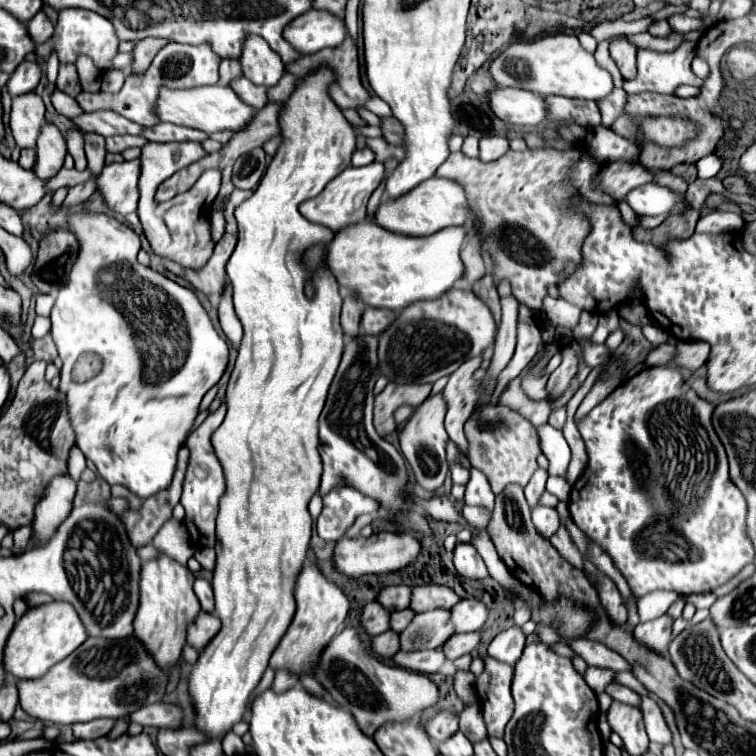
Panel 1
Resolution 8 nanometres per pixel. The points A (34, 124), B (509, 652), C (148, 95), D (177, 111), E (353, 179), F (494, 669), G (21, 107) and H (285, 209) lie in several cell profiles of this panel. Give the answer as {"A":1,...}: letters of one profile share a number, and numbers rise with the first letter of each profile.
{"A":1,"B":2,"C":3,"D":4,"E":5,"F":6,"G":1,"H":7}

